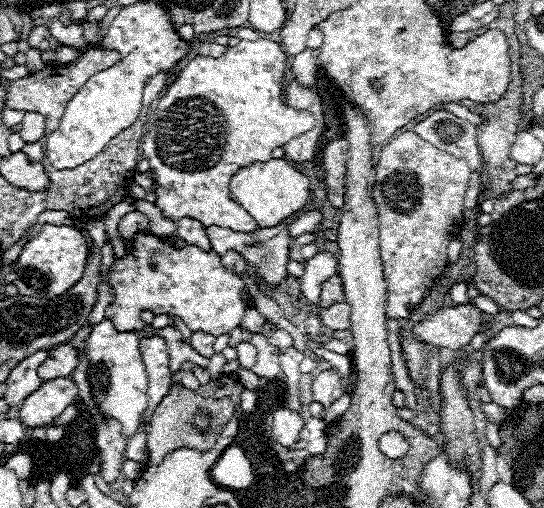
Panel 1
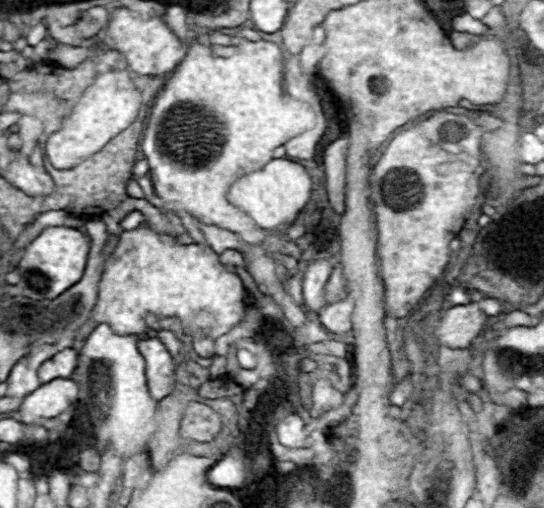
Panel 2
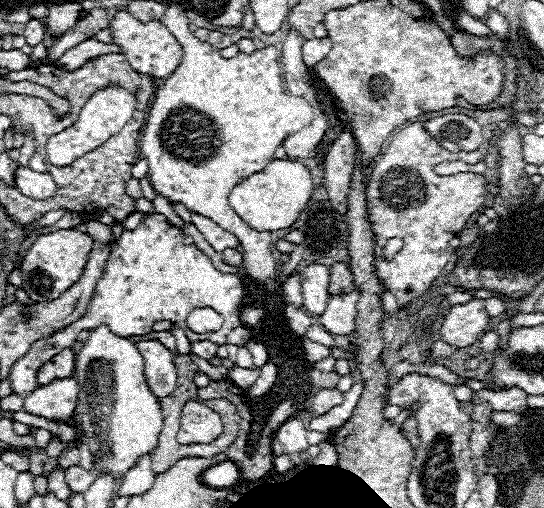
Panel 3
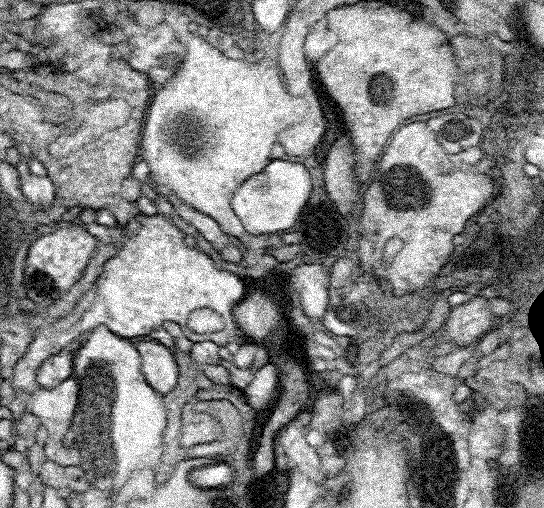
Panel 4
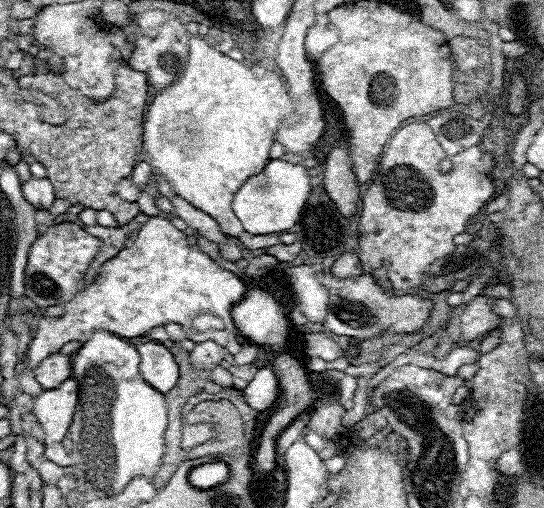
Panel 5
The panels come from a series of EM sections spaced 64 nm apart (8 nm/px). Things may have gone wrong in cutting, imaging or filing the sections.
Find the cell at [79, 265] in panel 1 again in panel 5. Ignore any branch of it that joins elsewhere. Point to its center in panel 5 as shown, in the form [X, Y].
[56, 273]

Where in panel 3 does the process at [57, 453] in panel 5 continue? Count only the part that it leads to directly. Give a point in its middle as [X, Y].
[68, 458]

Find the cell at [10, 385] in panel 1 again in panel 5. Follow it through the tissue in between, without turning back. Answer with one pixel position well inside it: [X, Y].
[162, 280]

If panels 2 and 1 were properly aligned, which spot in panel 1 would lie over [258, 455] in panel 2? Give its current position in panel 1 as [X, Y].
[258, 455]

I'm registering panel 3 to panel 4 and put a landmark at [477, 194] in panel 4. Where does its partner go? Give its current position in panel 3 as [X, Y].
[477, 194]

